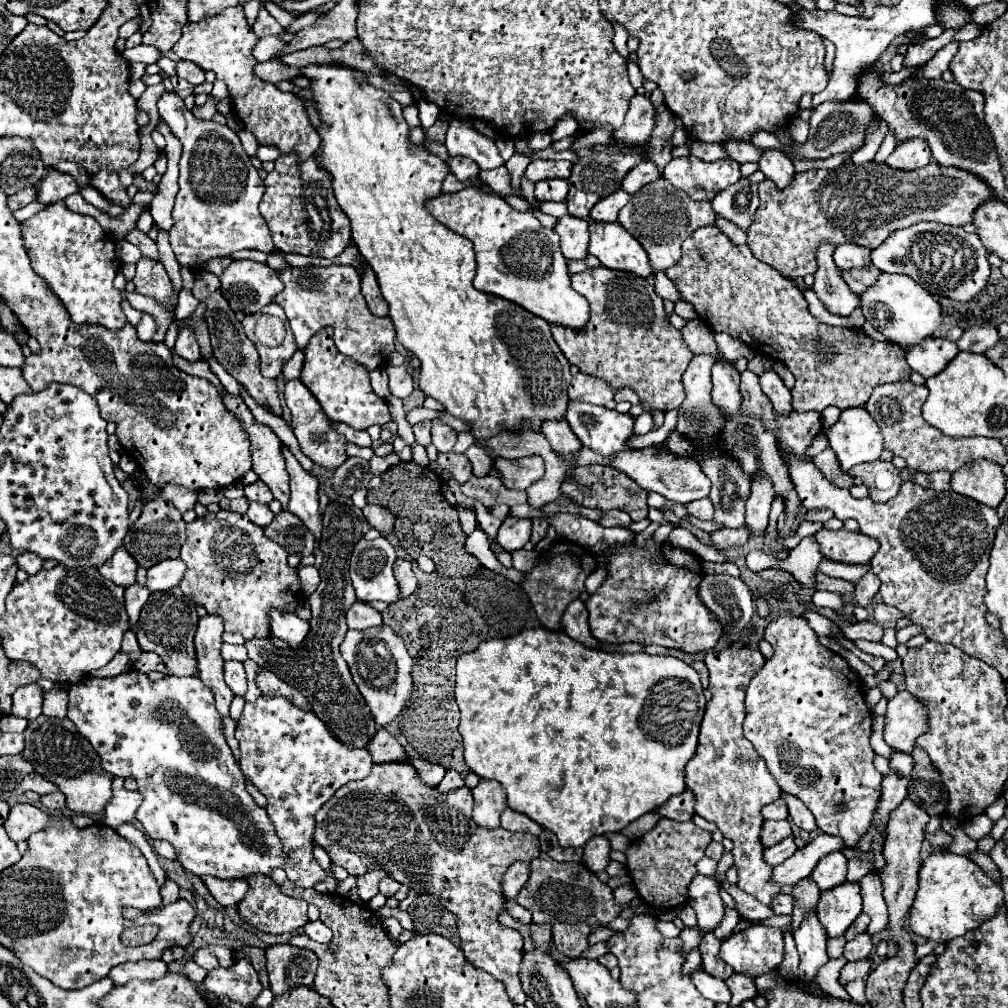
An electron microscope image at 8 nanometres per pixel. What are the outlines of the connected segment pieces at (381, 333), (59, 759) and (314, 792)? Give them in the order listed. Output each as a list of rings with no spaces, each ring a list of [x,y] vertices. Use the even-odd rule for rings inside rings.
[[[308,266],[308,268],[288,268],[286,272],[278,272],[280,280],[286,284],[286,288],[274,298],[276,304],[280,304],[290,320],[290,328],[296,340],[296,346],[300,350],[306,348],[308,340],[312,338],[314,332],[318,332],[322,326],[334,326],[334,342],[338,346],[338,350],[344,356],[350,356],[354,360],[358,360],[360,364],[364,364],[368,370],[374,370],[380,364],[386,364],[388,356],[394,352],[394,338],[396,338],[396,330],[392,324],[390,316],[374,316],[360,292],[360,278],[358,278],[358,270],[354,266],[328,266],[328,268],[320,268],[320,266]]]
[[[38,716],[24,732],[22,756],[46,780],[58,784],[66,794],[66,806],[76,814],[100,814],[112,798],[112,776],[102,768],[102,758],[94,752],[92,744],[74,728],[74,722],[64,718]]]
[[[260,696],[254,704],[246,704],[236,738],[242,752],[240,768],[268,798],[268,816],[282,836],[286,852],[290,852],[290,862],[284,868],[288,880],[300,888],[314,888],[330,876],[312,856],[314,814],[340,786],[368,776],[374,766],[370,752],[340,746],[314,712],[306,712],[280,696]]]

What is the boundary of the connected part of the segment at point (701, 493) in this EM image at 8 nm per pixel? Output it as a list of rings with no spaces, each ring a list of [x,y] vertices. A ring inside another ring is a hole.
[[[644,448],[644,450],[630,450],[622,452],[618,460],[614,460],[614,468],[622,470],[628,474],[632,480],[636,480],[644,490],[654,490],[678,504],[686,504],[698,498],[706,498],[710,494],[710,480],[702,472],[700,464],[696,460],[660,460],[654,452],[654,448]]]

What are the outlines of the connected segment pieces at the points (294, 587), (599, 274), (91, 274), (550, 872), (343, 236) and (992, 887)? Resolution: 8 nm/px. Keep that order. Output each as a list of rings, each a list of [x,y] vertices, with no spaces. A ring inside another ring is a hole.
[[[220,510],[218,514],[206,514],[196,518],[186,526],[186,542],[182,544],[180,558],[186,562],[188,570],[180,582],[180,588],[186,596],[190,596],[196,604],[204,606],[208,614],[216,614],[224,620],[226,632],[238,632],[246,640],[270,636],[270,612],[296,612],[296,608],[304,602],[300,592],[300,578],[296,568],[290,568],[286,558],[286,550],[280,548],[274,540],[266,538],[258,524],[252,524],[246,514]]]
[[[606,266],[572,274],[570,282],[572,288],[590,302],[590,320],[582,332],[552,324],[552,336],[568,362],[586,374],[606,378],[612,386],[616,380],[624,380],[626,374],[626,386],[632,388],[648,408],[666,412],[680,406],[686,396],[682,372],[692,360],[692,352],[682,346],[682,336],[670,324],[662,298],[654,292],[654,284],[642,276]],[[624,368],[626,372],[622,372]]]
[[[56,202],[50,204],[44,212],[22,222],[22,236],[26,240],[26,248],[30,252],[30,260],[36,274],[40,274],[48,282],[50,290],[62,300],[76,324],[102,324],[110,330],[122,328],[126,316],[120,308],[120,292],[112,286],[112,280],[120,268],[114,254],[114,240],[102,230],[102,226],[92,216],[70,212],[64,202]]]
[[[540,852],[538,858],[532,858],[528,866],[530,878],[516,896],[516,902],[530,910],[534,924],[548,924],[552,928],[552,940],[560,954],[570,958],[582,956],[590,948],[590,932],[610,924],[622,910],[614,902],[612,888],[602,884],[584,864],[556,862],[544,852]]]
[[[290,152],[282,154],[274,164],[274,170],[264,180],[266,194],[260,202],[260,212],[270,226],[276,250],[324,258],[342,254],[352,242],[350,218],[338,206],[332,190],[332,176],[320,166],[318,154],[310,160],[300,160]]]
[[[934,852],[924,860],[918,874],[918,892],[910,908],[910,930],[928,940],[952,940],[992,918],[1002,902],[1002,888],[970,858],[952,852]]]

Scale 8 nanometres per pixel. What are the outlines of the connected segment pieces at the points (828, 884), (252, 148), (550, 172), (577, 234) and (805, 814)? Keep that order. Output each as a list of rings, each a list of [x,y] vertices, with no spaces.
[[[832,852],[830,856],[824,856],[818,862],[818,868],[814,868],[814,872],[812,872],[812,880],[824,892],[824,890],[836,888],[838,884],[844,884],[846,874],[848,874],[846,856],[842,852]]]
[[[238,130],[238,138],[240,138],[240,142],[242,142],[244,150],[248,152],[248,156],[254,156],[254,154],[256,154],[256,150],[258,150],[258,142],[256,142],[254,134],[252,134],[252,132],[248,132],[248,130]]]
[[[532,160],[524,174],[530,182],[540,182],[548,178],[568,178],[570,172],[572,162],[566,160]]]
[[[566,214],[564,218],[558,218],[554,232],[560,236],[560,250],[564,258],[582,260],[586,258],[588,250],[588,222],[582,218],[574,218]]]
[[[782,792],[780,798],[786,802],[788,812],[790,812],[790,818],[792,818],[792,822],[796,826],[800,826],[802,830],[808,830],[808,832],[814,832],[816,830],[816,820],[814,820],[812,812],[802,804],[802,800],[798,800],[796,796],[786,794],[786,792]]]

